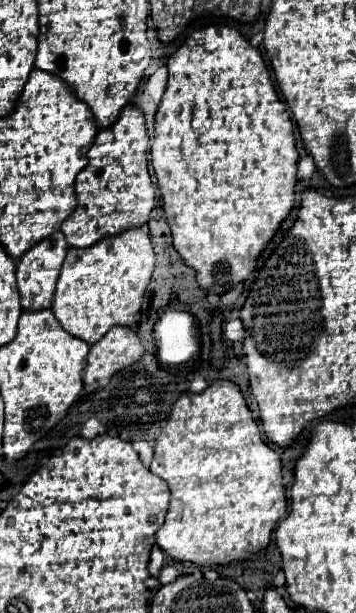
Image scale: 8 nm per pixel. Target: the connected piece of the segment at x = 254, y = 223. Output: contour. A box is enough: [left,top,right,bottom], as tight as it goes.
[151,25,299,295]

